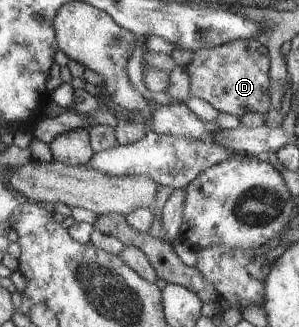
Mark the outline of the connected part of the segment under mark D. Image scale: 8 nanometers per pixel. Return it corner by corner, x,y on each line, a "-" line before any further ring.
232,39
221,45
192,51
190,64
185,70
191,78
190,96
205,100
219,112
237,117
246,113
268,113
271,106
271,58
268,49
257,39

